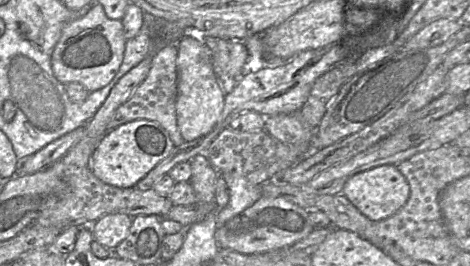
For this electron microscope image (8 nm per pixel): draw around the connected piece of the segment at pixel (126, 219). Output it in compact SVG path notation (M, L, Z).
M122 213L108 214L91 225L94 240L109 250L114 250L127 237L132 217Z

